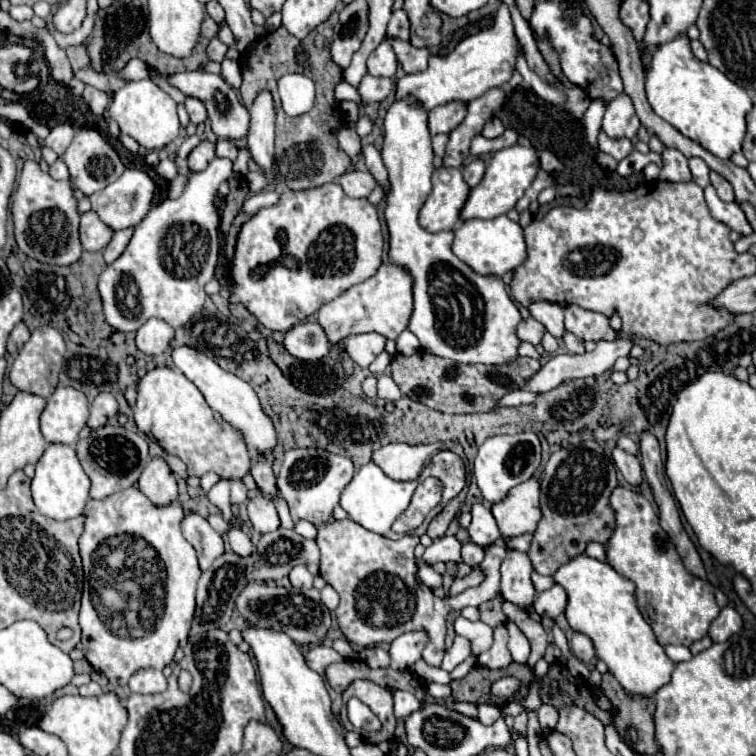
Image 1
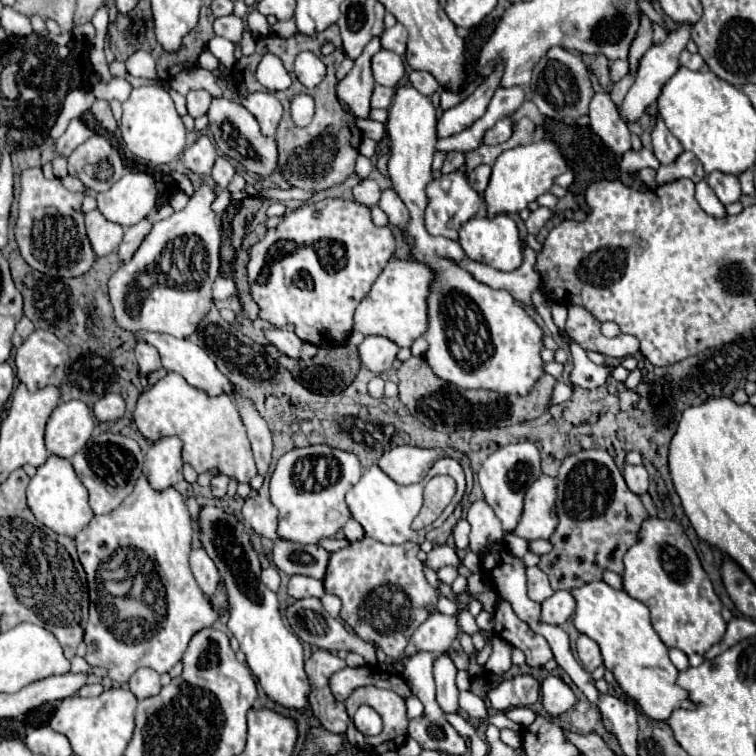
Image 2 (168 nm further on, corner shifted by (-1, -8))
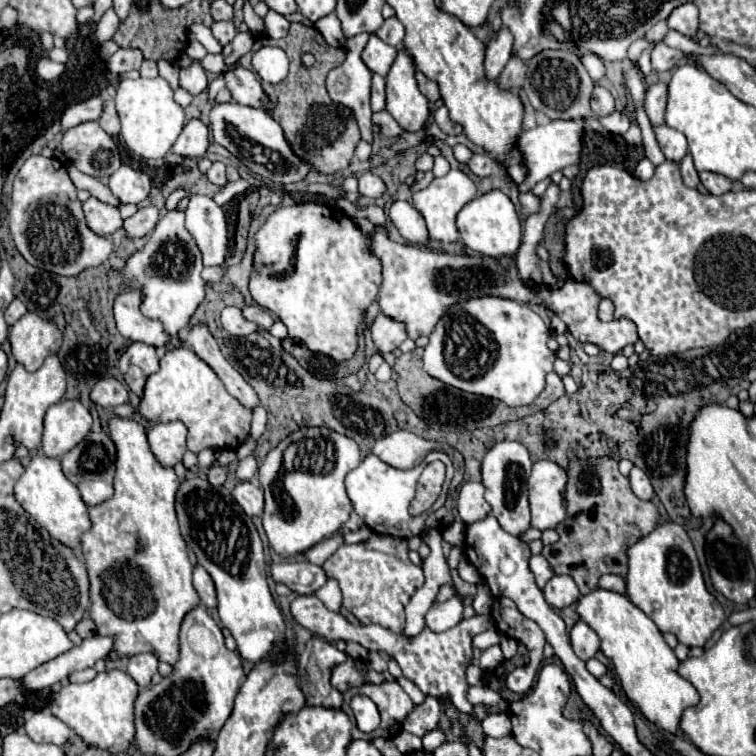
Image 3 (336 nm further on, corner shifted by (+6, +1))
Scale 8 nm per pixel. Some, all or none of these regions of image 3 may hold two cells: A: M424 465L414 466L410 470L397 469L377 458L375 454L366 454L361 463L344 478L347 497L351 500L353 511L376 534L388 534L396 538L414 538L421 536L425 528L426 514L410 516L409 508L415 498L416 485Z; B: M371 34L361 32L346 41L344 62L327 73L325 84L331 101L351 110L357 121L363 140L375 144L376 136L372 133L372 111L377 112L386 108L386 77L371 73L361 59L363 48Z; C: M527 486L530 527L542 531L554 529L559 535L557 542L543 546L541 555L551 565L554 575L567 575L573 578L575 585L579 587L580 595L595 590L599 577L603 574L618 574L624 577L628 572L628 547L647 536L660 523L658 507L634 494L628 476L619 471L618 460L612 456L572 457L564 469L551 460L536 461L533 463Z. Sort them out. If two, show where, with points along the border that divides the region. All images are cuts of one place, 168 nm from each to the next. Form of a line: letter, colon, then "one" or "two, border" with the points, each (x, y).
A: one
B: two, border (372, 73), (369, 92), (369, 105), (372, 110)
C: two, border (564, 468), (566, 473), (566, 482), (563, 487), (565, 515), (554, 529)

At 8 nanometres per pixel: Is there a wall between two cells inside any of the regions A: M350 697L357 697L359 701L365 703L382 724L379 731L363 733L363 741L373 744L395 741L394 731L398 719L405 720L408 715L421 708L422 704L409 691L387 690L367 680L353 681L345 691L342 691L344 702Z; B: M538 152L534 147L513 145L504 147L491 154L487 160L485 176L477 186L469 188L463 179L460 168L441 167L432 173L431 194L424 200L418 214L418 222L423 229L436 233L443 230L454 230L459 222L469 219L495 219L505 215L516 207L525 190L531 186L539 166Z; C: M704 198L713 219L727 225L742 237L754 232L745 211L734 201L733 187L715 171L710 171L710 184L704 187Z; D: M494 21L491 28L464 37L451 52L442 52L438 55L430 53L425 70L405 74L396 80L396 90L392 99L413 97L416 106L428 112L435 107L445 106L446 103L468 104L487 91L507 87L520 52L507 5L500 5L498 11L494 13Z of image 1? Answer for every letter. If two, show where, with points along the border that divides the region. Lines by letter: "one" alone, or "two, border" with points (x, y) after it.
A: two, border (392, 690), (393, 715), (397, 720)
B: two, border (470, 188), (459, 211), (460, 221)
C: two, border (710, 184), (720, 198), (725, 201), (733, 200)
D: one

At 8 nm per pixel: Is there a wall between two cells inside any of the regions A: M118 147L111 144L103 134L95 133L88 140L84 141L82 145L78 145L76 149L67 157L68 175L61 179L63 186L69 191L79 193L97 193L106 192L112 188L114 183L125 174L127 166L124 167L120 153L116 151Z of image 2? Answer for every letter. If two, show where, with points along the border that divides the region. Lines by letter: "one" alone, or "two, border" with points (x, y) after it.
A: two, border (68, 174), (76, 177), (86, 187), (88, 192)

